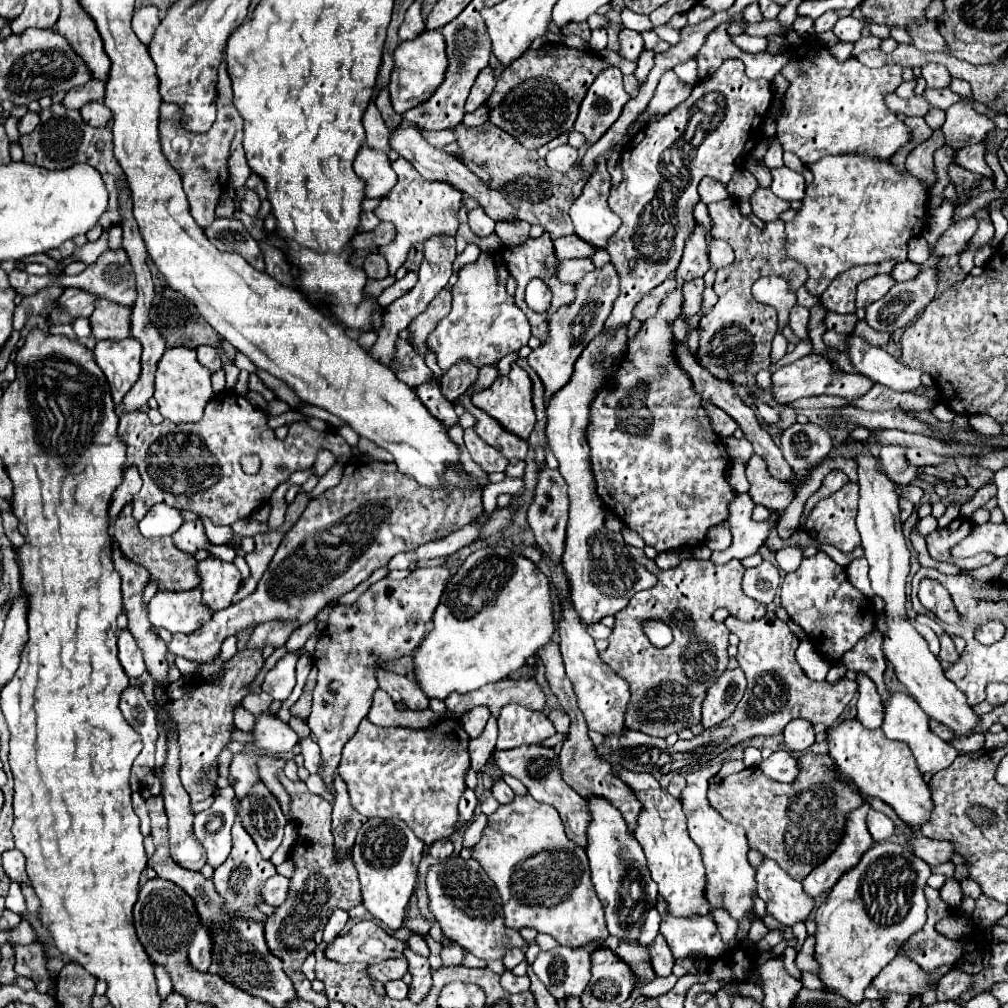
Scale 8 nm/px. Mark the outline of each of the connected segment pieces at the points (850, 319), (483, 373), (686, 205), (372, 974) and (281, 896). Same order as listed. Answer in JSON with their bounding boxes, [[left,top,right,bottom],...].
[[824,309,858,333],[468,365,498,393],[606,59,772,327],[366,959,408,983],[262,875,290,907]]

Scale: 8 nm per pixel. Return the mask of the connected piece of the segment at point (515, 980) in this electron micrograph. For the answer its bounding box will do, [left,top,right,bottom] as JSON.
[500,969,530,993]

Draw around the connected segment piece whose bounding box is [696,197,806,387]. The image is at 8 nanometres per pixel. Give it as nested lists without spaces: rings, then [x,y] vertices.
[[[734,197],[710,203],[708,213],[712,219],[712,239],[724,239],[734,249],[736,261],[730,267],[716,271],[714,291],[718,295],[718,303],[700,319],[700,345],[696,351],[696,361],[716,379],[754,387],[754,375],[760,369],[770,367],[770,345],[760,343],[772,343],[772,337],[778,329],[778,315],[774,307],[756,303],[752,299],[752,283],[760,277],[780,275],[788,279],[790,291],[796,291],[800,285],[806,283],[806,269],[800,263],[786,259],[782,219],[764,223],[764,229],[758,229],[754,223],[746,221],[740,215]]]

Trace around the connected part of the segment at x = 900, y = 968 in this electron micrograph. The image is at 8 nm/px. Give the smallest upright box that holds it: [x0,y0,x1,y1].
[872,955,930,995]

